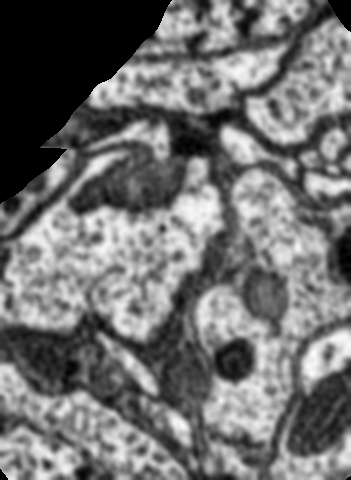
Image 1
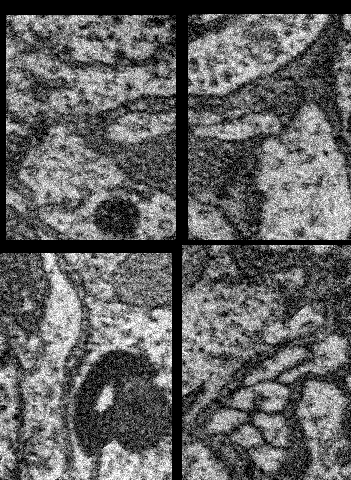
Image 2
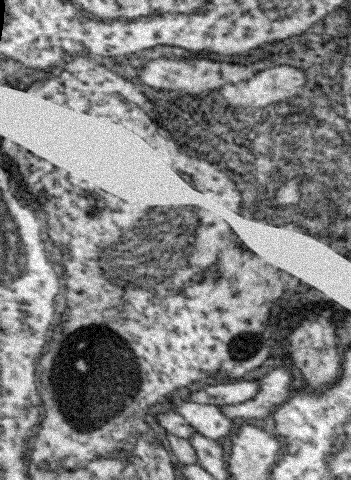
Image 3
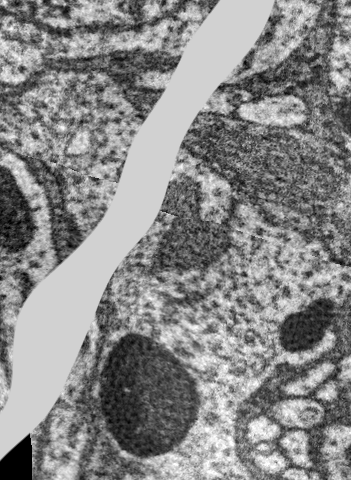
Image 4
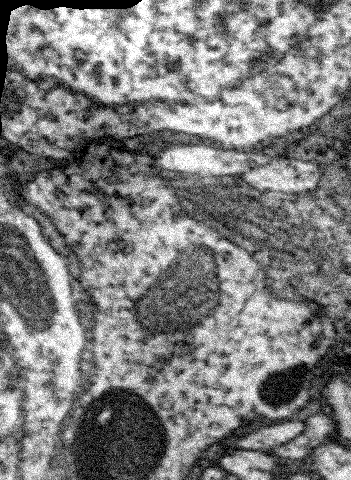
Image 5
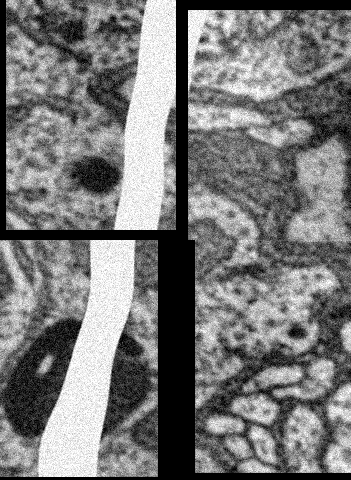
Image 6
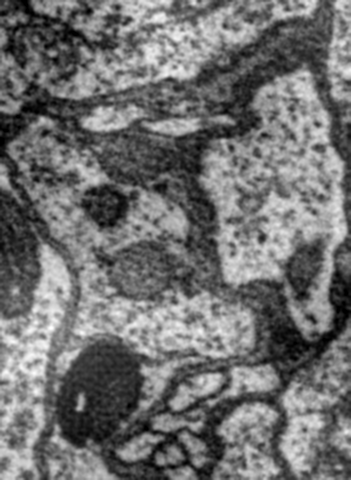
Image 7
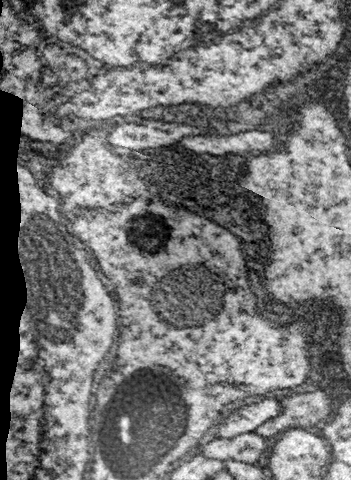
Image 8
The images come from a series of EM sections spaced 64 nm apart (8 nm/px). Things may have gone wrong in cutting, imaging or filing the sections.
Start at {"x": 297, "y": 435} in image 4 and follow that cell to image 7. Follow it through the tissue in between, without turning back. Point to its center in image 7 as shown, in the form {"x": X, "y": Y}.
{"x": 200, "y": 455}

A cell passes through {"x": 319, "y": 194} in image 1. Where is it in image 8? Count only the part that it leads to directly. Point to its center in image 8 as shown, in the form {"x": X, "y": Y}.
{"x": 247, "y": 418}

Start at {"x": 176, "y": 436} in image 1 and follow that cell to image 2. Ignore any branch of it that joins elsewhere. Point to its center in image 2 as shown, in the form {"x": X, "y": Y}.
{"x": 131, "y": 128}

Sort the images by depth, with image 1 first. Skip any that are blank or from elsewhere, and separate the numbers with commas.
1, 7, 8, 2, 6, 3, 5, 4

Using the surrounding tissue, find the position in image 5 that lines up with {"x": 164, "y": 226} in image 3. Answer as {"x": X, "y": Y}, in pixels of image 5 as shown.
{"x": 190, "y": 281}

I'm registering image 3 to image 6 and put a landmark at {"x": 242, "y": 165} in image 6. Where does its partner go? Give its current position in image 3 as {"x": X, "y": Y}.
{"x": 202, "y": 130}

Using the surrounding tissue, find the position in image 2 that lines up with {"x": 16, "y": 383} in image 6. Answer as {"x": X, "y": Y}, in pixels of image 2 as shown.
{"x": 85, "y": 422}

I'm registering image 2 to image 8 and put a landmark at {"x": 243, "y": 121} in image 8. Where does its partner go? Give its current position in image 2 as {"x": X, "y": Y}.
{"x": 232, "y": 107}

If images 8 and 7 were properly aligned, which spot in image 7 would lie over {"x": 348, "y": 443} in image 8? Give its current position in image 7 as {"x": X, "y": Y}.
{"x": 306, "y": 415}

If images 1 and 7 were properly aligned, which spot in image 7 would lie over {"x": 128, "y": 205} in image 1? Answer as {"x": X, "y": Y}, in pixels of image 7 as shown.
{"x": 293, "y": 223}

